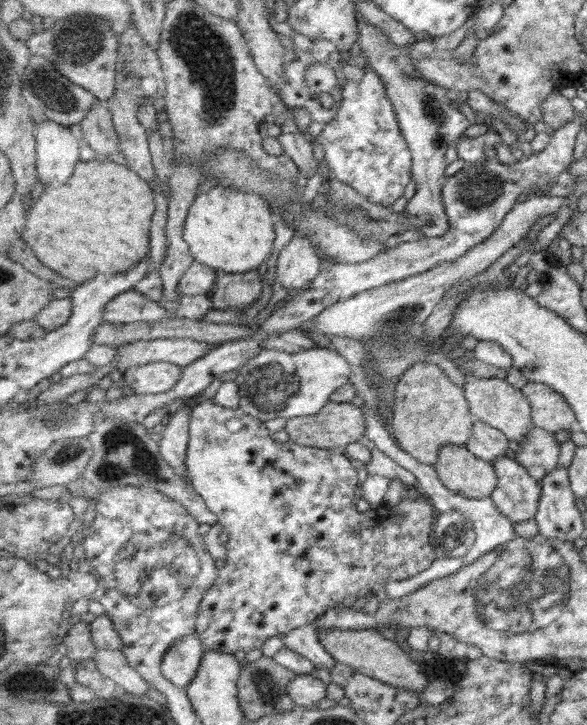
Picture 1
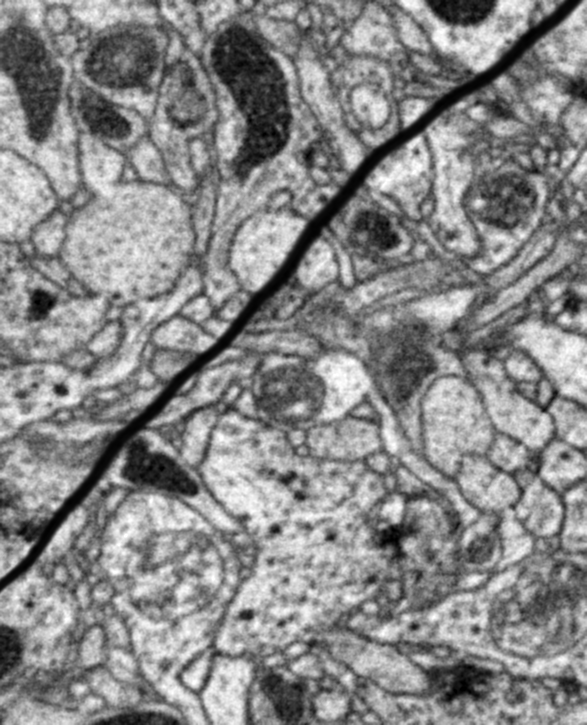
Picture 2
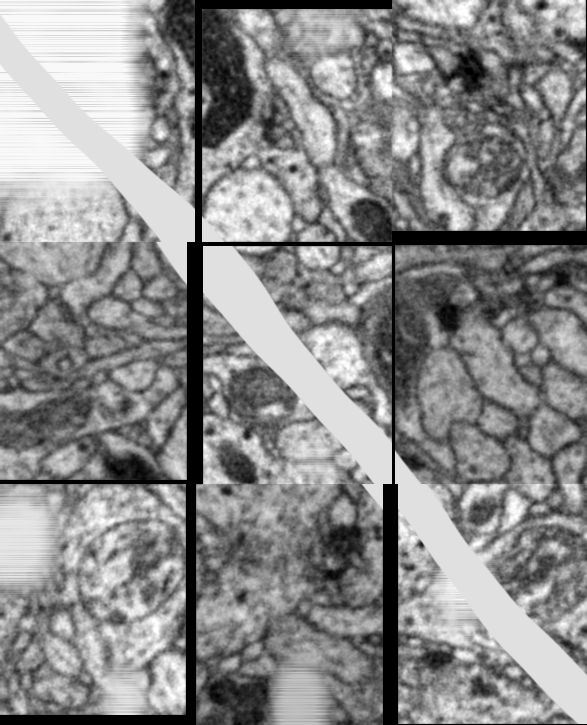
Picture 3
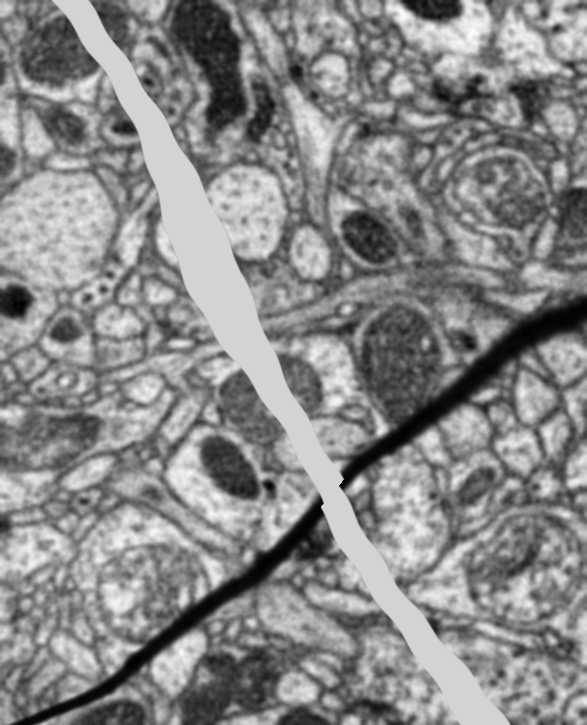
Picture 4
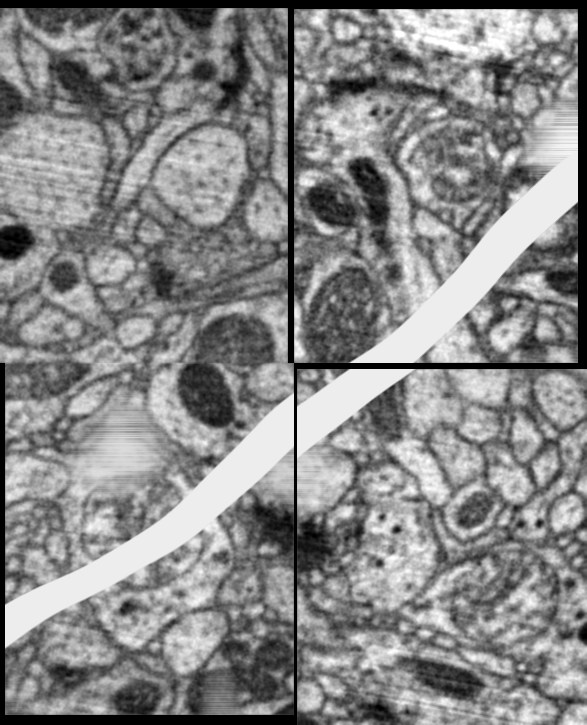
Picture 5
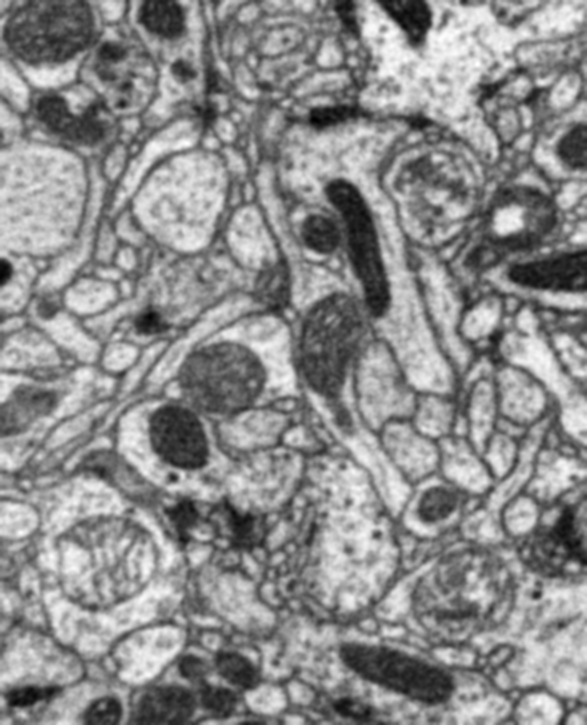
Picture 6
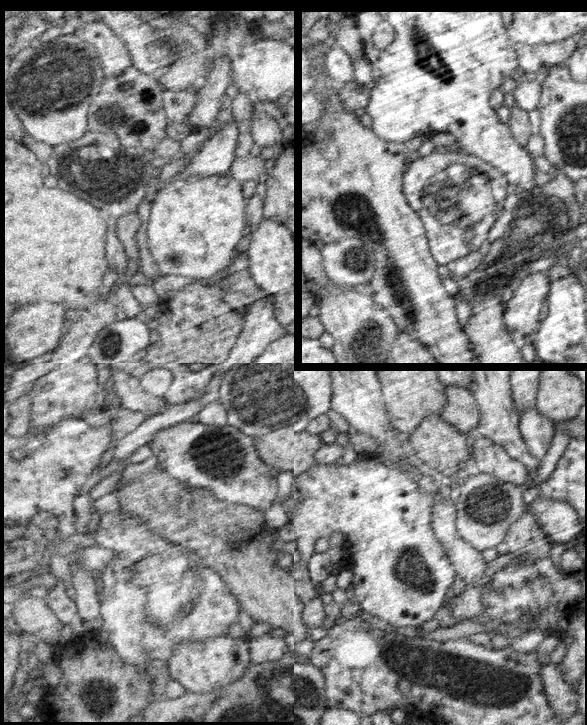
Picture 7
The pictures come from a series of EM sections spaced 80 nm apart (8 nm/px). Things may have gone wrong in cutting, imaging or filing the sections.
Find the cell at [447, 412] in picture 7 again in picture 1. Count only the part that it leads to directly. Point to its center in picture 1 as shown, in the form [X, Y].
[488, 443]

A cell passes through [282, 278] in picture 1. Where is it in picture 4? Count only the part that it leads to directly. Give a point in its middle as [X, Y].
[309, 253]

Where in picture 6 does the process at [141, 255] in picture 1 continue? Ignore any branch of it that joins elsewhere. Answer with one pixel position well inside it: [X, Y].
[30, 199]

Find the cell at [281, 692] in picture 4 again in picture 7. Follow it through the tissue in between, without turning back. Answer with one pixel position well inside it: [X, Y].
[344, 724]

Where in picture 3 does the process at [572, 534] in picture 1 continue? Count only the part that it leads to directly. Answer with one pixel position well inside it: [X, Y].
[570, 464]

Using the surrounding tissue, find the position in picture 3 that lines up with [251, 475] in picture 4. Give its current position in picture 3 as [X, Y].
[251, 465]

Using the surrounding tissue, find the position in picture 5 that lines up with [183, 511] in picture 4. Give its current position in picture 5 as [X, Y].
[164, 440]

